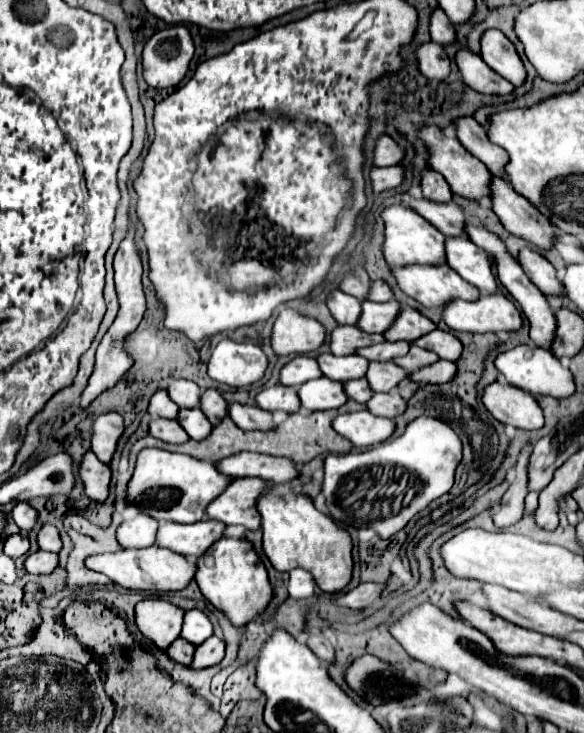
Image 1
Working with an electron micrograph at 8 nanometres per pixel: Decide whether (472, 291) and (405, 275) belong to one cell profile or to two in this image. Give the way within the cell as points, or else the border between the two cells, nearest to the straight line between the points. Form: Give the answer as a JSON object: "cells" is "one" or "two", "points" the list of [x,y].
{"cells":"one","points":[[439,285]]}

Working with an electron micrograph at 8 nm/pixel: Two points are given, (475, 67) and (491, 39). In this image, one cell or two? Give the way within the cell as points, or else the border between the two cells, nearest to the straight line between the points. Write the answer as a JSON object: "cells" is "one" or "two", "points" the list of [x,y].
{"cells":"two","points":[[480,55],[482,60],[494,72],[500,74],[502,78],[511,82],[515,87]]}

